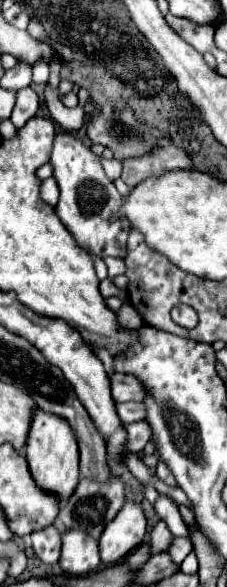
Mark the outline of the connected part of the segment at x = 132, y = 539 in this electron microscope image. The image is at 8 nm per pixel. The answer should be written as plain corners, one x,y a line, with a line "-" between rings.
127,500
119,514
105,526
99,538
99,554
105,566
117,564
123,560
133,548
143,542
145,536
145,514
139,504

